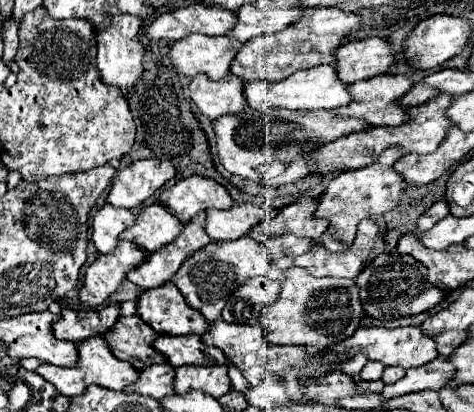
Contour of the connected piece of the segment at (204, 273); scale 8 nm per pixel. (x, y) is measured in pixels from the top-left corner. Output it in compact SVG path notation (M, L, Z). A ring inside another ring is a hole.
M248 235L236 241L228 241L228 243L208 243L206 247L192 253L180 265L180 269L172 277L172 283L184 295L186 303L192 309L200 311L208 323L212 323L220 317L220 311L224 303L228 301L228 297L232 295L232 291L236 291L236 287L240 287L246 279L258 277L258 275L266 275L268 279L284 279L284 273L272 267L274 261L280 259L282 255L300 255L308 251L308 247L312 245L316 243L308 239L296 239L294 235L282 235L282 237L270 239L266 245L256 243L256 239Z

